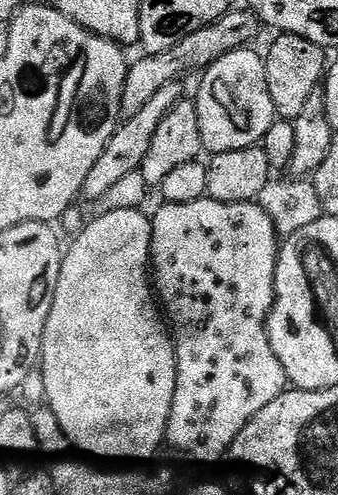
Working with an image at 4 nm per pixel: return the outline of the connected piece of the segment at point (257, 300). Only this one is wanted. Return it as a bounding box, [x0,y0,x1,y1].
[151,197,287,462]

